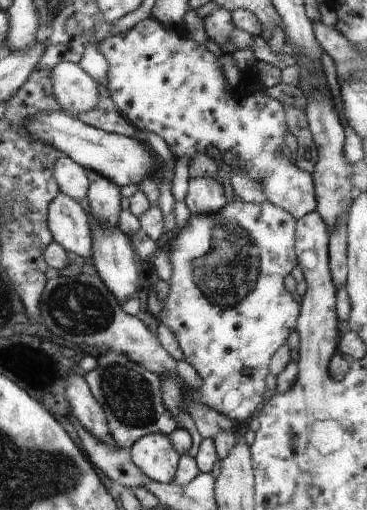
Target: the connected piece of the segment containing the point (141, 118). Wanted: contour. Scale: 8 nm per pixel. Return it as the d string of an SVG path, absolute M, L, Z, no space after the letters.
M151 18L139 21L127 33L107 37L100 49L109 61L109 88L119 111L123 111L123 115L139 130L162 137L176 158L187 157L191 161L197 153L206 153L209 145L216 146L221 153L237 157L236 171L245 172L257 181L265 200L290 212L296 221L316 210L312 175L299 169L296 159L287 152L287 135L291 135L287 127L287 103L283 103L283 99L275 99L267 87L247 93L247 98L240 89L228 90L225 87L224 58L215 57L203 45L186 35L178 35L175 28L163 27Z

